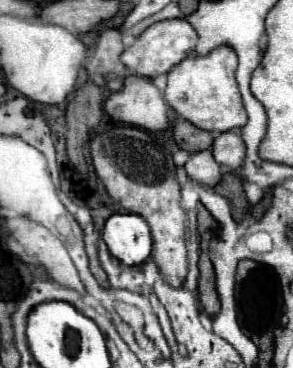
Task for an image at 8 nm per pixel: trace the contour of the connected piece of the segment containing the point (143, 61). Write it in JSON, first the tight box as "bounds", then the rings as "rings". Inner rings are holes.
{"bounds":[121,19,197,77],"rings":[[[167,19],[167,21],[159,21],[153,23],[151,27],[147,27],[131,47],[127,47],[121,55],[121,61],[127,69],[131,69],[137,75],[143,77],[157,77],[167,73],[171,67],[175,67],[179,61],[183,61],[197,45],[197,33],[195,29],[189,25],[187,19]]]}

